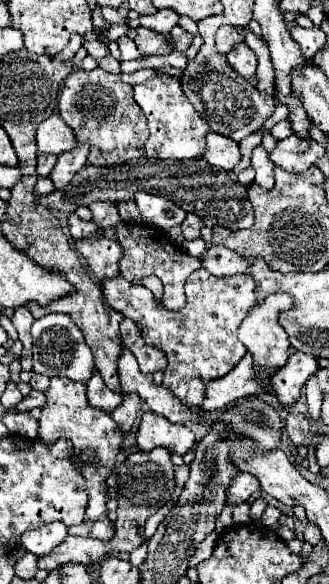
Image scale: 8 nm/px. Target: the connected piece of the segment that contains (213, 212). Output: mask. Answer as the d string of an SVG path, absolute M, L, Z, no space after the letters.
M135 158L133 162L125 162L125 166L85 166L75 174L75 180L65 186L65 190L55 190L41 198L41 202L49 208L71 214L77 206L89 206L97 200L115 200L125 202L133 200L137 192L157 194L169 198L185 212L193 212L203 218L205 226L225 226L231 230L241 230L253 226L253 210L247 200L247 186L239 184L233 172L221 172L203 158L189 162L169 162L155 158Z

